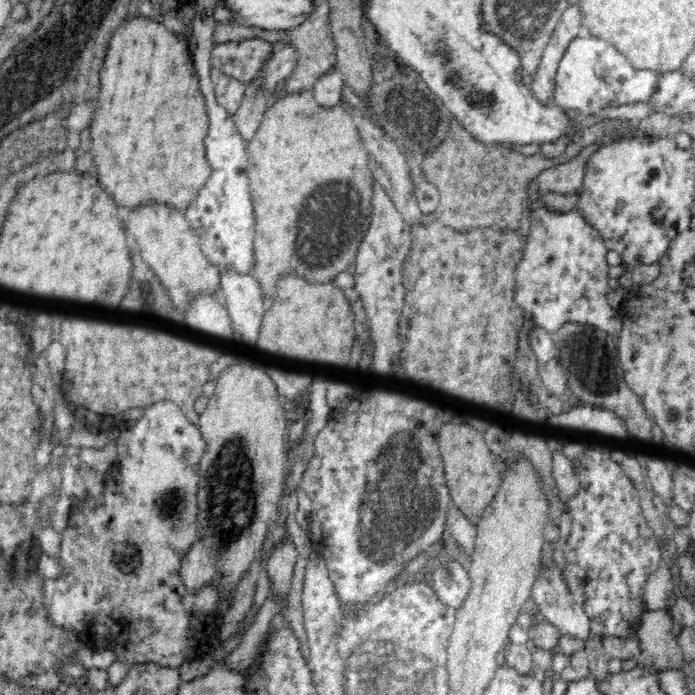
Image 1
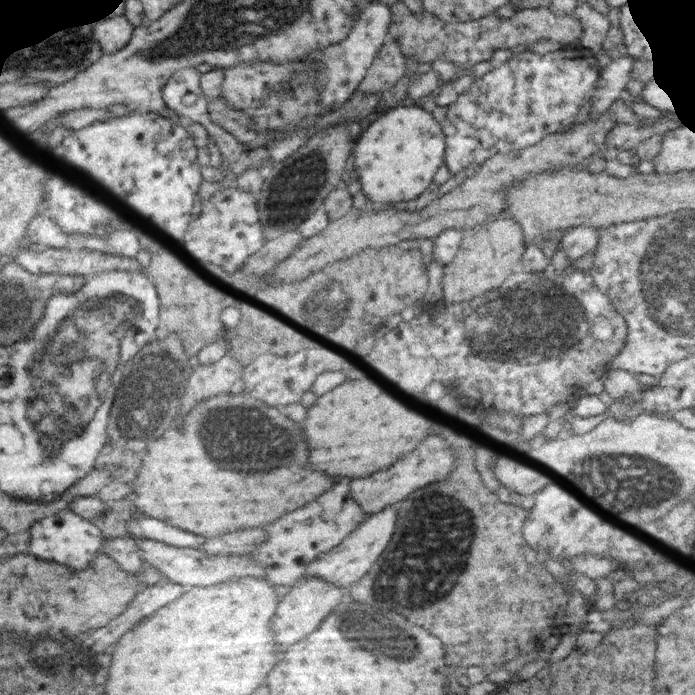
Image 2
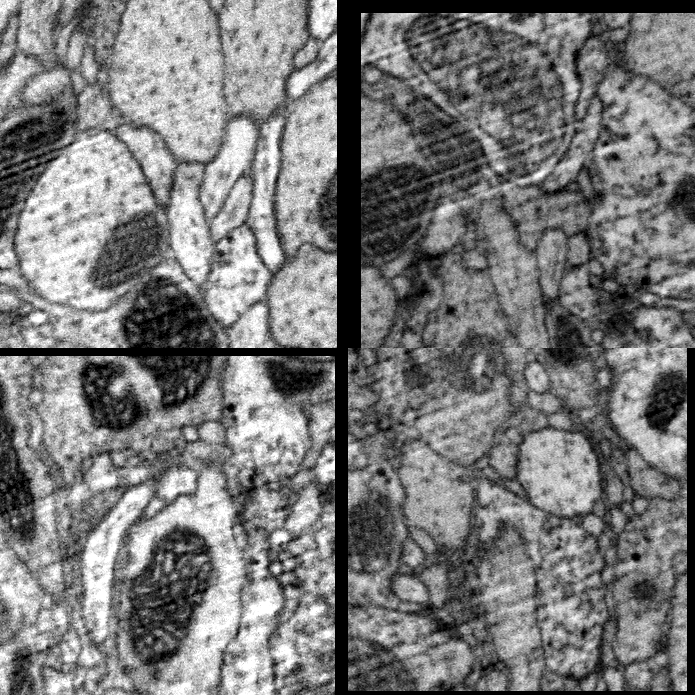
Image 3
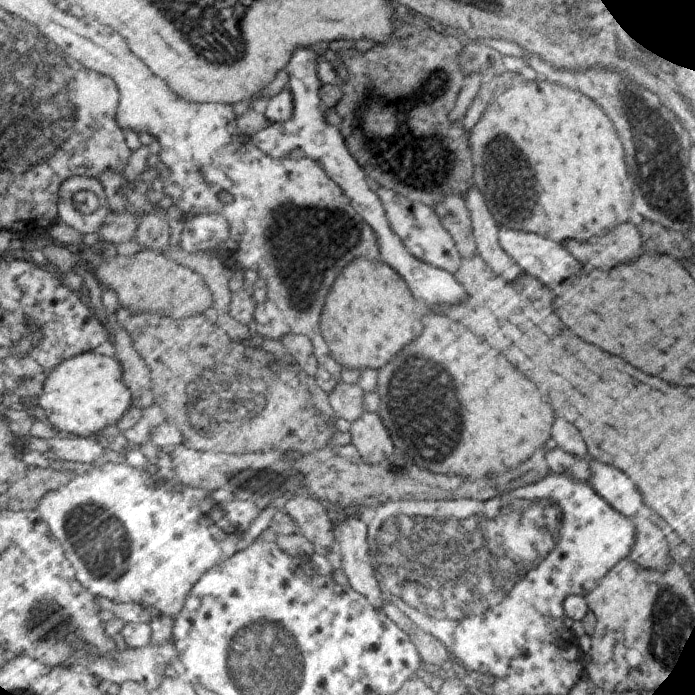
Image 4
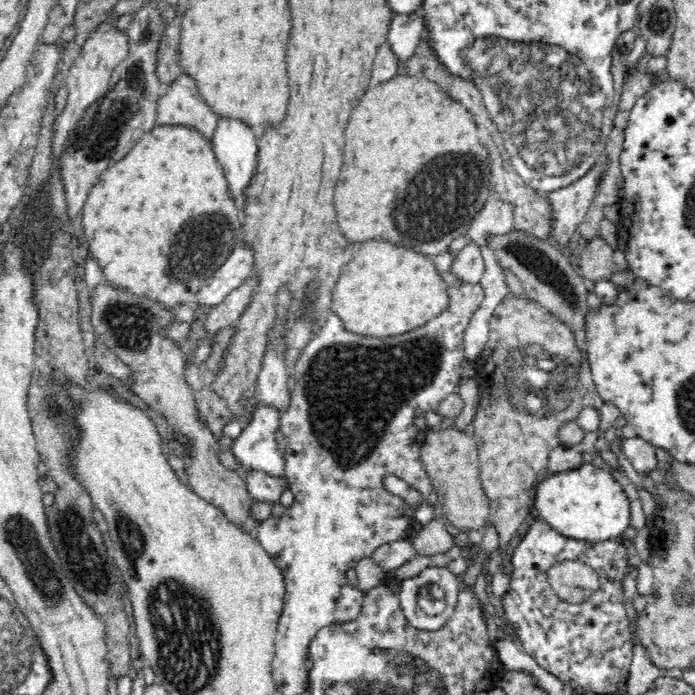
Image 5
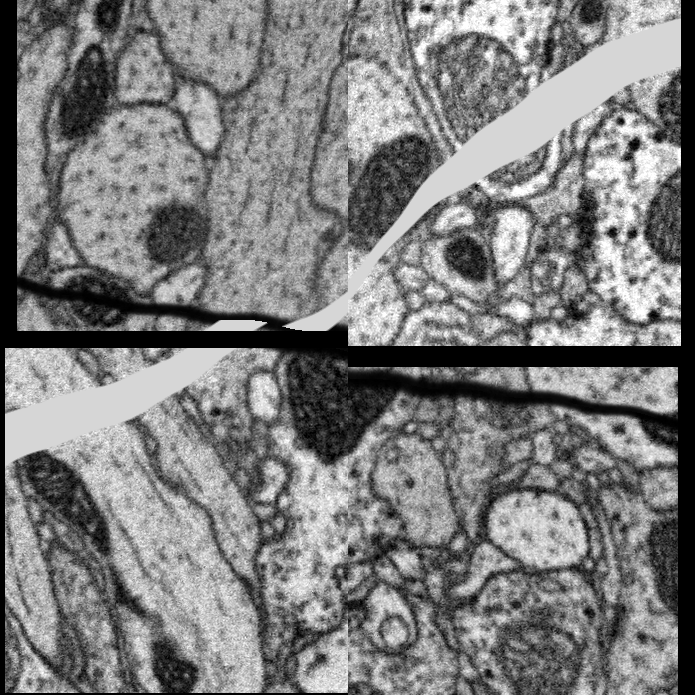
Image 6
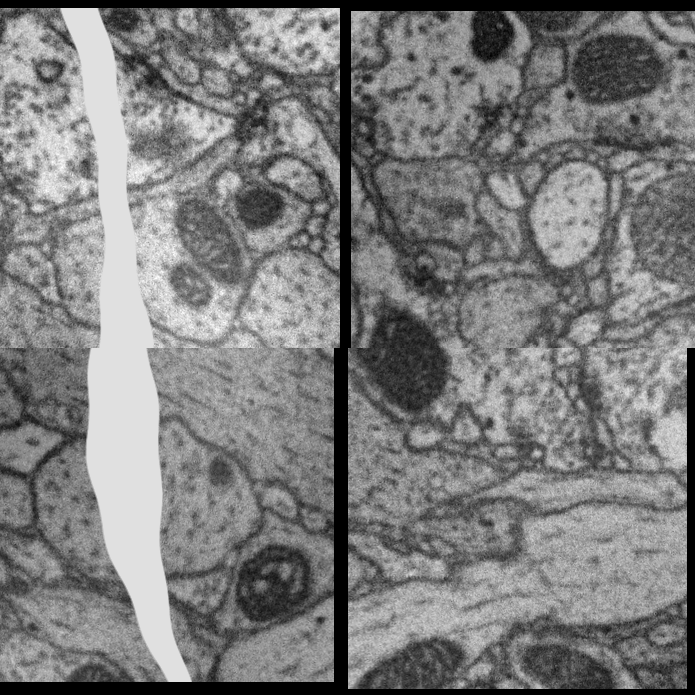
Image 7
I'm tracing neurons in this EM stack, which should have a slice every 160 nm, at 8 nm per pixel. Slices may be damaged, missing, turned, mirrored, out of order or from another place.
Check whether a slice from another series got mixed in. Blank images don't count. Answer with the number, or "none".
none

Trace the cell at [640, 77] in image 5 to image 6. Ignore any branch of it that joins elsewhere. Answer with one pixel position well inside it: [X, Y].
[590, 119]

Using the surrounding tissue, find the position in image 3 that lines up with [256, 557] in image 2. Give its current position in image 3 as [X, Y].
[230, 171]

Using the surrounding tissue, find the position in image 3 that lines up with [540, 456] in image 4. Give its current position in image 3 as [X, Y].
[376, 84]

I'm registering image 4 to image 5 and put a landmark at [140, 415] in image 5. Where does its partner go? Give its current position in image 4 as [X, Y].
[393, 50]

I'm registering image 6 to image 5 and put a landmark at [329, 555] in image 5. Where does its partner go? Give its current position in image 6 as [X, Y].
[311, 557]

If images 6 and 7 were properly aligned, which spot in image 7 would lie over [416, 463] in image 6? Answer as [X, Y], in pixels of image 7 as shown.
[484, 306]

